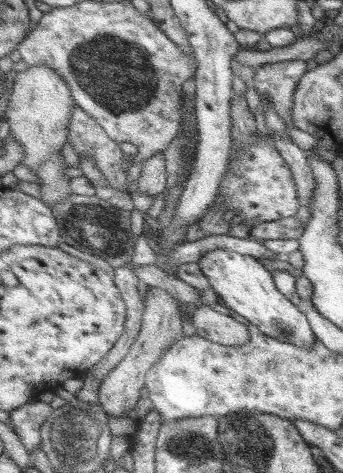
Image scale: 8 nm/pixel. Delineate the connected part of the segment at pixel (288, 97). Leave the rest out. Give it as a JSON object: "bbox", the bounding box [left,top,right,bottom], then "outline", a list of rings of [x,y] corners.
{"bbox":[253,60,306,129],"outline":[[[289,60],[286,62],[265,64],[256,68],[253,76],[253,87],[257,90],[259,99],[262,102],[269,102],[276,111],[278,117],[284,118],[282,123],[286,125],[286,129],[294,129],[292,124],[292,105],[293,96],[302,75],[306,73],[306,62],[303,60]]]}

